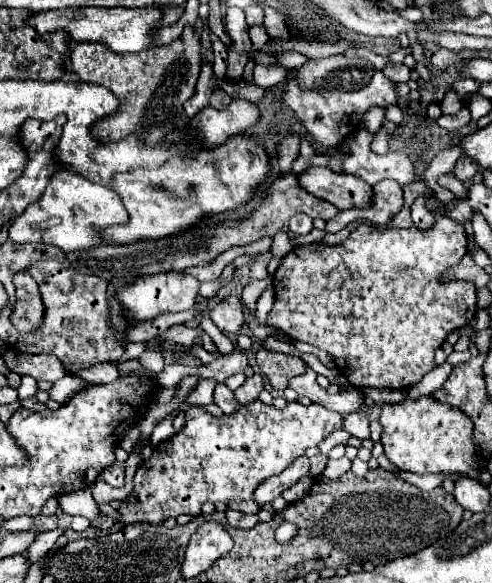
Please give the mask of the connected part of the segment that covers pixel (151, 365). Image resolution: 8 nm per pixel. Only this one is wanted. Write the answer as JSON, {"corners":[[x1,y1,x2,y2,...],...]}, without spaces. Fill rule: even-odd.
{"corners":[[160,349,160,351,144,351,144,353,138,357,138,361,140,361,140,365,144,365,148,371,160,373,160,371,164,369,164,359,162,359,162,355,164,355,164,349]]}

